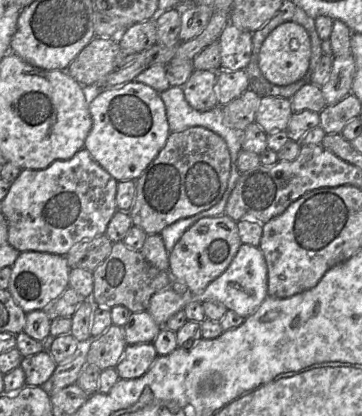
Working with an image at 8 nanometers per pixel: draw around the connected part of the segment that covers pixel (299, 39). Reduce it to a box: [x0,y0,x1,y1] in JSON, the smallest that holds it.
[259,22,311,85]

